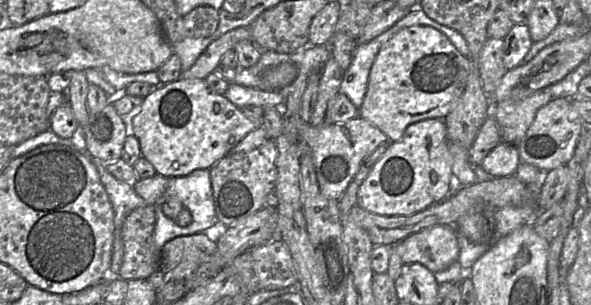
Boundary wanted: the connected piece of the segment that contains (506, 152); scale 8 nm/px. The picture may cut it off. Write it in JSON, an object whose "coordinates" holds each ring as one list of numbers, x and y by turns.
{"coordinates":[[501,141,481,163,481,167,495,178,515,175,521,163,518,145]]}

